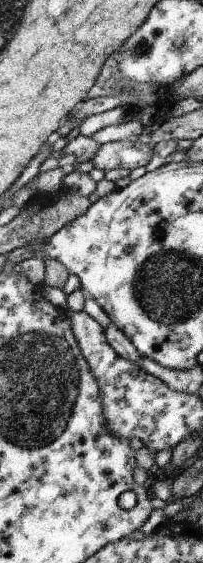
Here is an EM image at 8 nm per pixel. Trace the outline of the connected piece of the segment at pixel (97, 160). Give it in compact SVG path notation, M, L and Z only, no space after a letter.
M117 141L102 144L93 158L93 166L100 168L106 173L113 168L122 168L130 172L135 168L146 166L155 156L152 145L139 142Z

